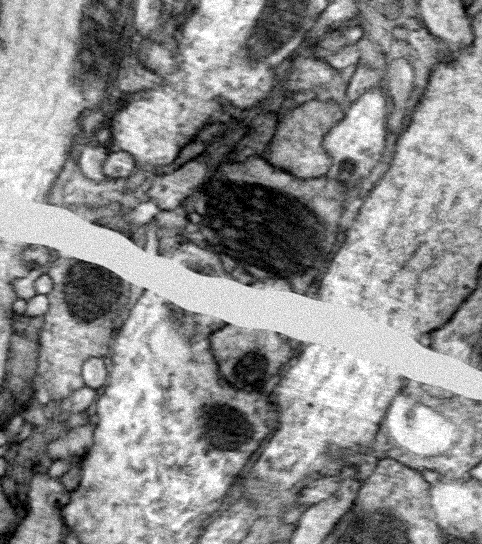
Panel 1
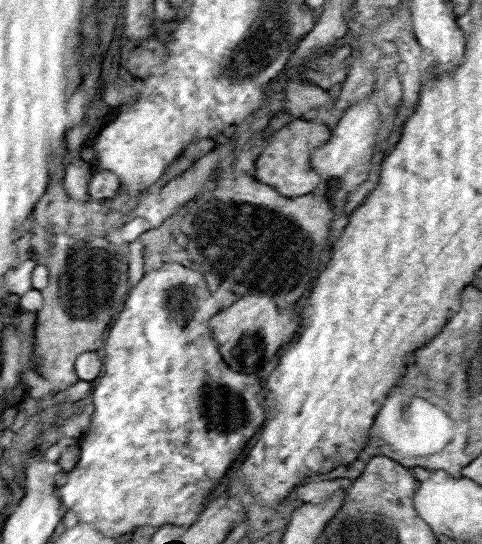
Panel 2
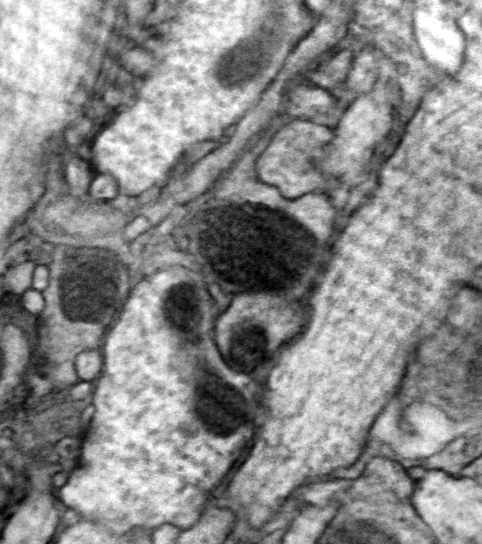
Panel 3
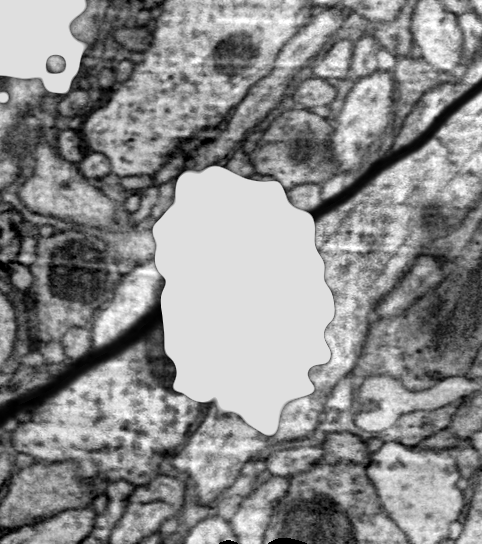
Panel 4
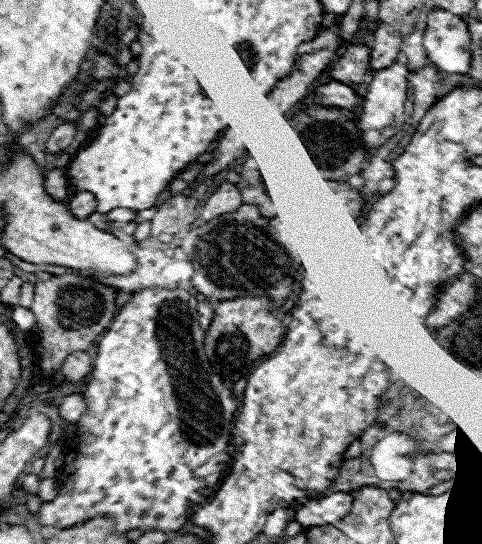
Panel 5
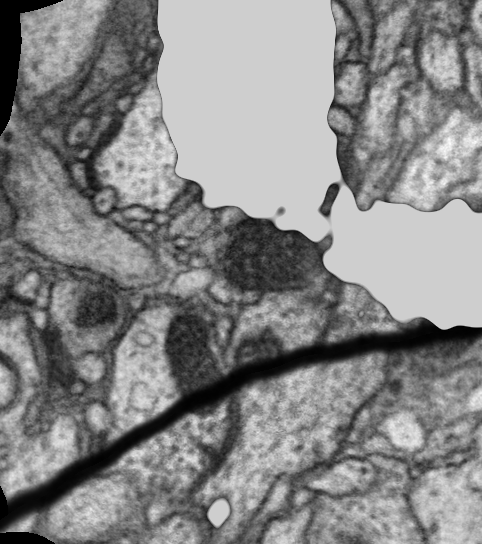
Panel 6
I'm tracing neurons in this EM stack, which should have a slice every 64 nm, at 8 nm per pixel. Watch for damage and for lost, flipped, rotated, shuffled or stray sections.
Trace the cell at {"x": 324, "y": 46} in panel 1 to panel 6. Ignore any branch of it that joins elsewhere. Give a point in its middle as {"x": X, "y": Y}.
{"x": 350, "y": 88}

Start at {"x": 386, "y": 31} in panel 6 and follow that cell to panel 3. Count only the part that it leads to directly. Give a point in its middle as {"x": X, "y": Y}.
{"x": 361, "y": 79}

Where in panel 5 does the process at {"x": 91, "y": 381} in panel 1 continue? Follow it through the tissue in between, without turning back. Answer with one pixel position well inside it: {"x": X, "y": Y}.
{"x": 77, "y": 366}

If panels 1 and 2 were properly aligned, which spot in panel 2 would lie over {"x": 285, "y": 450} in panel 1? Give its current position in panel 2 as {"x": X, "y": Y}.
{"x": 280, "y": 441}

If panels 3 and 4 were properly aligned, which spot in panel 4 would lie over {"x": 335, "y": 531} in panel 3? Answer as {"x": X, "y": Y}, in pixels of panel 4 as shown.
{"x": 292, "y": 499}

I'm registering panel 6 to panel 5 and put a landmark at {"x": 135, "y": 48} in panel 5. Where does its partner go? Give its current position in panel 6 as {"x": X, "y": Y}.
{"x": 153, "y": 43}

